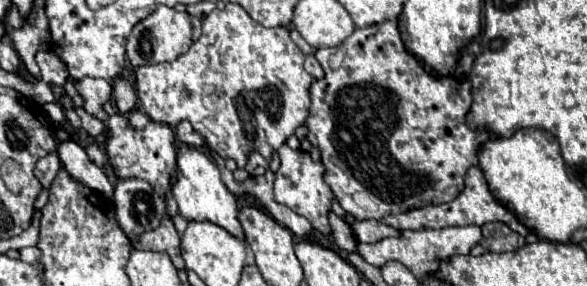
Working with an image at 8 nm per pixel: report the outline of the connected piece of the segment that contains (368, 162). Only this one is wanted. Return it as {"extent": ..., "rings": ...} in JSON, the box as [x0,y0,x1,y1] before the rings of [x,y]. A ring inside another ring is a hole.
{"extent":[305,21,489,221],"rings":[[[397,21],[355,29],[349,51],[351,53],[347,53],[345,45],[315,51],[325,77],[315,79],[309,87],[311,109],[305,121],[305,127],[309,129],[307,139],[321,151],[325,167],[323,179],[331,187],[335,199],[357,221],[381,219],[413,207],[453,201],[463,189],[467,169],[477,165],[479,145],[489,139],[489,133],[471,131],[465,123],[465,113],[471,107],[471,83],[455,77],[433,77],[425,71],[415,55],[405,49]],[[339,49],[345,59],[337,69],[331,69],[329,57]]]}

